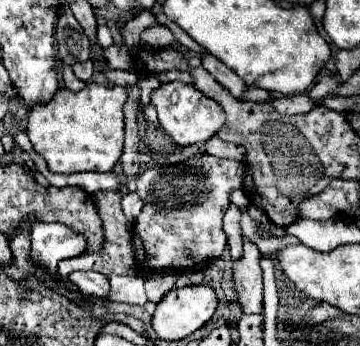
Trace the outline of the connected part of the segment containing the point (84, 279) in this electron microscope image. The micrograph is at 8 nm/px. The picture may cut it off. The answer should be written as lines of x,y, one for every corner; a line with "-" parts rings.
85,270
85,272
73,272
69,274
71,282
79,286
79,290
83,294
89,294
89,296
95,296
99,300
107,300
109,296
109,280
107,276
99,274
99,272
91,272
91,270

